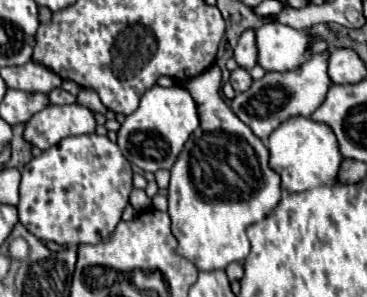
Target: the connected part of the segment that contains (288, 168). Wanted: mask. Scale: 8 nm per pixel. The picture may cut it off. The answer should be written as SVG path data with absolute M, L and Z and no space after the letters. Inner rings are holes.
M292 117L272 131L266 147L270 151L268 165L280 175L280 187L284 191L308 191L336 181L342 155L336 147L336 137L324 127L324 123L316 123L310 117Z

